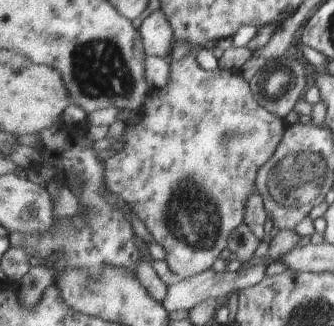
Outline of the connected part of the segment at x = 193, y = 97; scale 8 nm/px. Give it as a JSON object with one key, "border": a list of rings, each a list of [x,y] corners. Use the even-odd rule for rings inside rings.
{"border":[[[193,51],[171,62],[166,87],[151,89],[139,113],[141,120],[124,129],[120,139],[123,148],[105,159],[107,185],[127,201],[134,215],[144,221],[153,239],[166,251],[166,263],[174,278],[183,280],[186,255],[192,251],[184,239],[216,239],[216,255],[229,247],[232,232],[244,223],[246,201],[256,192],[259,171],[278,149],[288,125],[284,118],[260,104],[253,93],[251,81],[246,81],[239,71],[221,70],[219,65],[214,70],[202,69]]]}

